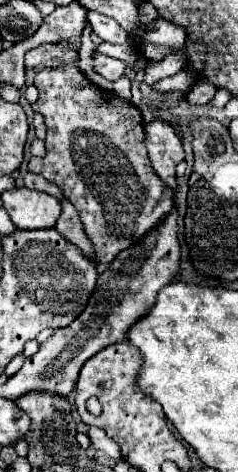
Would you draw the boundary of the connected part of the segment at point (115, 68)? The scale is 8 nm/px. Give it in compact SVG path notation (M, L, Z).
M95 53L95 57L93 57L95 73L101 75L103 79L107 79L107 81L117 81L123 74L124 65L123 61L107 57L107 55L101 55L101 53Z

